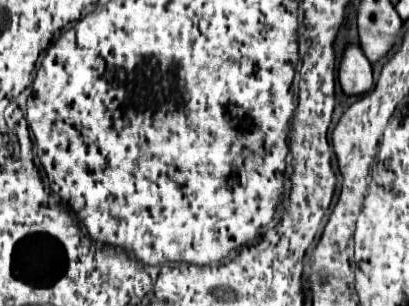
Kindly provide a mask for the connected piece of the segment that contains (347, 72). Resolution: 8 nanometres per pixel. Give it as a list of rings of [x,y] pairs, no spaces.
[[[351,44],[345,50],[345,56],[339,66],[339,82],[347,96],[361,96],[373,86],[373,72],[369,60],[363,56],[357,44]]]

